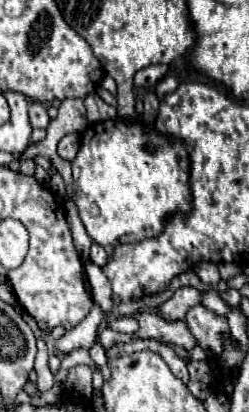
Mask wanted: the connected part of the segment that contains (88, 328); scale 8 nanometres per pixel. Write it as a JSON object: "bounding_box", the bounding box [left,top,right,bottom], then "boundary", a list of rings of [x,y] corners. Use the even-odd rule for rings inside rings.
{"bounding_box":[59,305,103,353],"boundary":[[[95,305],[89,313],[89,317],[85,317],[85,321],[81,321],[81,325],[77,325],[77,329],[67,331],[61,341],[59,341],[59,351],[61,353],[69,353],[73,349],[77,349],[79,345],[93,345],[95,337],[97,337],[97,327],[103,319],[101,309]]]}

